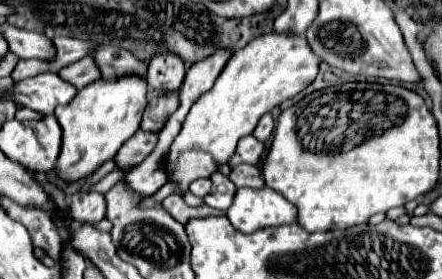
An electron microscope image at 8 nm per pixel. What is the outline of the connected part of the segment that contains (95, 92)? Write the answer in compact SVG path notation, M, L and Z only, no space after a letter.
M119 76L119 80L101 78L101 80L91 82L83 90L79 90L67 106L55 108L55 116L63 128L63 146L61 146L61 154L57 160L57 172L63 180L81 180L81 178L93 174L93 170L97 166L111 160L117 154L117 150L121 148L121 144L127 142L139 130L141 114L147 106L147 88L149 88L149 84L147 84L145 76Z

